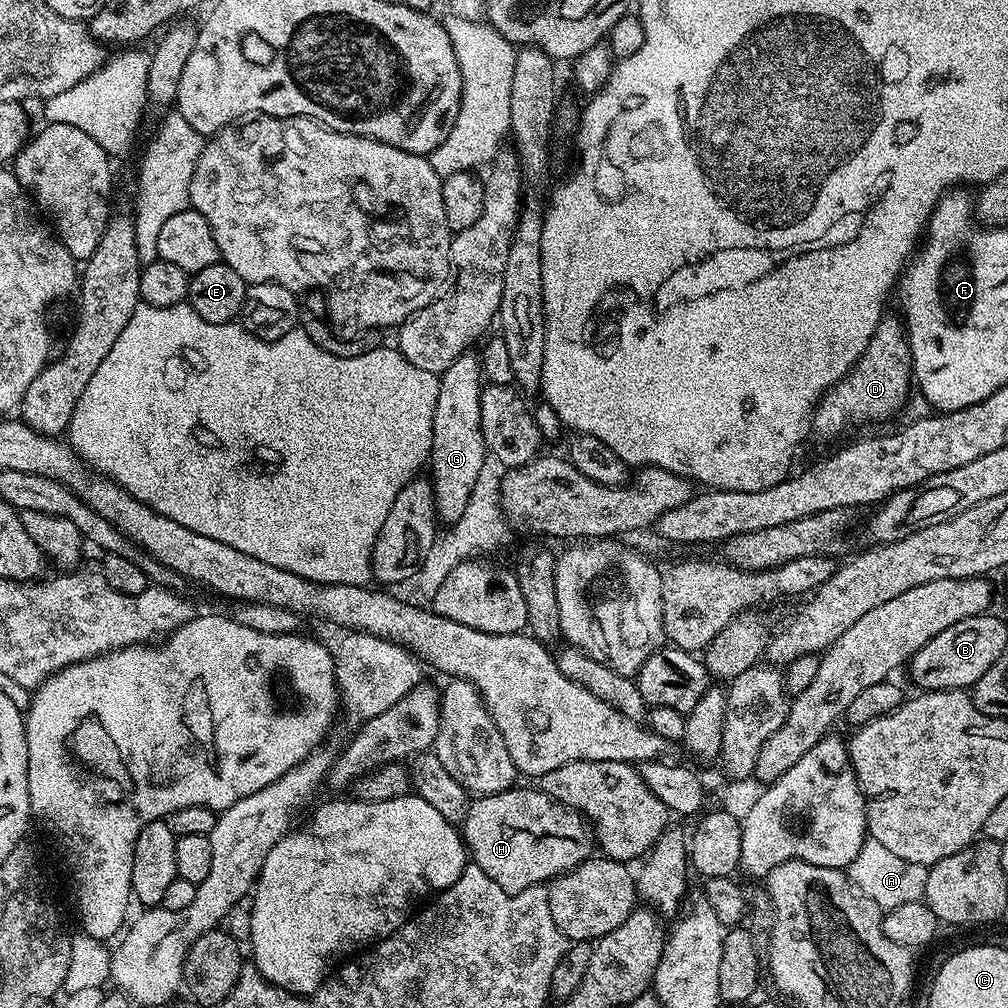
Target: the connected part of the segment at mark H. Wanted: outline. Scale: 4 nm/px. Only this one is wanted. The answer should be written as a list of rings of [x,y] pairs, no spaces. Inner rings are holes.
[[[513,786],[504,792],[489,796],[480,794],[469,803],[462,825],[462,839],[471,863],[477,864],[484,873],[506,894],[513,896],[535,884],[547,885],[557,876],[574,870],[594,852],[594,832],[580,813],[565,804],[559,804],[553,796],[547,796],[539,787],[520,788]]]

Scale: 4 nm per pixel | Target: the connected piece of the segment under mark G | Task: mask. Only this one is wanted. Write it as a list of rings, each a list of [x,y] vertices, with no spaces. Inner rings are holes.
[[[475,351],[463,352],[444,372],[439,373],[438,402],[434,406],[432,423],[432,450],[430,453],[430,481],[436,500],[436,515],[445,525],[451,526],[462,517],[470,501],[474,484],[481,473],[488,448],[482,438],[482,406],[480,390],[482,373],[480,357]]]

